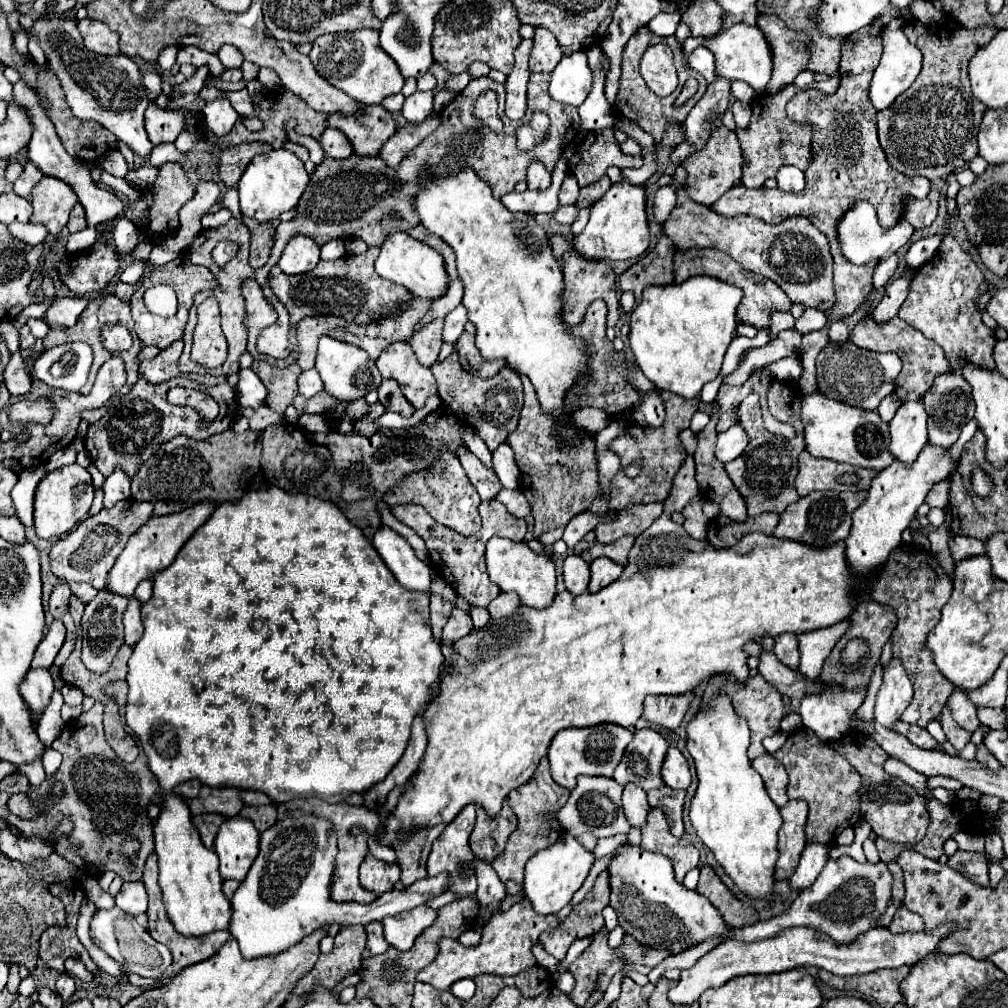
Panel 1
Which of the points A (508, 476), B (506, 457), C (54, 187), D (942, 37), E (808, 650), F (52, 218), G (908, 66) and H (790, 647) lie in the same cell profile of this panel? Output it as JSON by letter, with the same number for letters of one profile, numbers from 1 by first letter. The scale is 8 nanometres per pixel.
{"A":1,"B":1,"C":2,"D":3,"E":4,"F":2,"G":5,"H":6}

